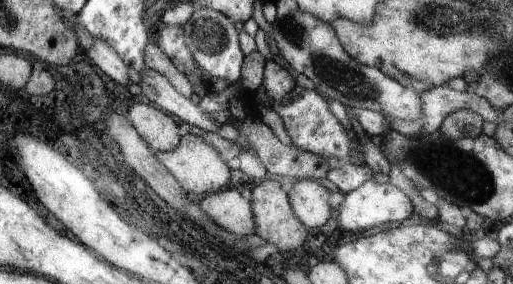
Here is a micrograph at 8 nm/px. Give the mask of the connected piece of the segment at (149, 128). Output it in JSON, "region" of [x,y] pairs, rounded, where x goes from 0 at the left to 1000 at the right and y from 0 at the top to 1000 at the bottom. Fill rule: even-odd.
{"region":[[[267,370],[250,391],[255,433],[267,468],[300,535],[331,535],[351,511],[345,433],[326,398],[298,370]]]}

